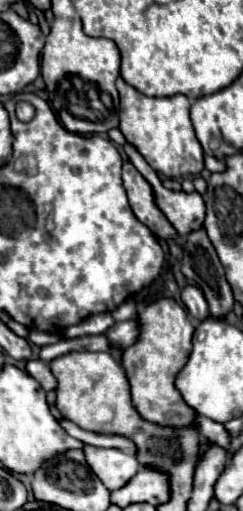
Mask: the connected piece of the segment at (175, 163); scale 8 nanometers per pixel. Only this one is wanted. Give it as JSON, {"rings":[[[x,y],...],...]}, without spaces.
{"rings":[[[121,76],[117,78],[117,90],[121,96],[119,130],[125,140],[131,142],[147,160],[147,164],[167,178],[179,178],[183,174],[201,174],[203,170],[203,148],[195,136],[189,118],[189,100],[183,94],[167,98],[149,98],[129,86]]]}

